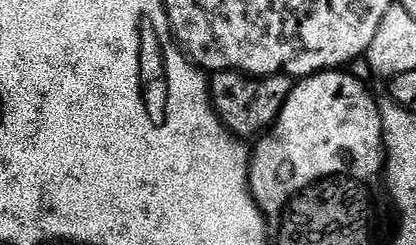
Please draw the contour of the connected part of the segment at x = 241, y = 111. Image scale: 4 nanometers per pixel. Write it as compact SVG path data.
M214 71L209 79L209 97L213 112L230 135L249 141L272 128L293 91L293 84L294 80L284 73L258 77L244 75L242 71Z

